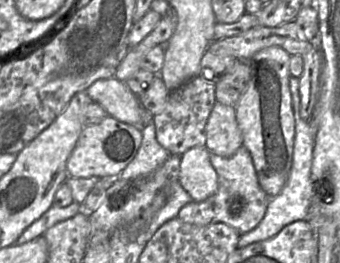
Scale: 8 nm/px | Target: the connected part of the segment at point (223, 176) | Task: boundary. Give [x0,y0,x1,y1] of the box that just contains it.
[177,146,270,235]

